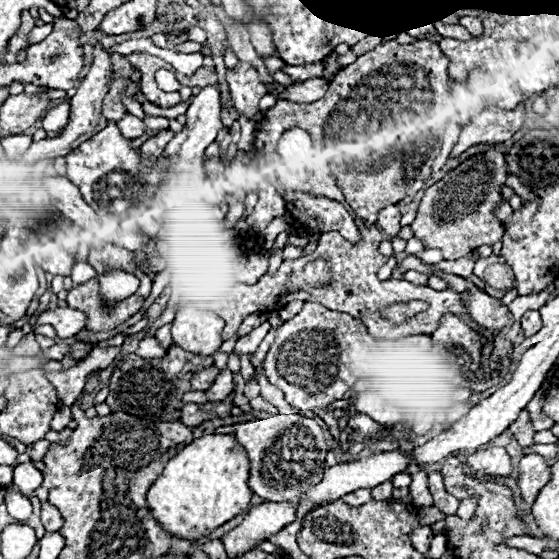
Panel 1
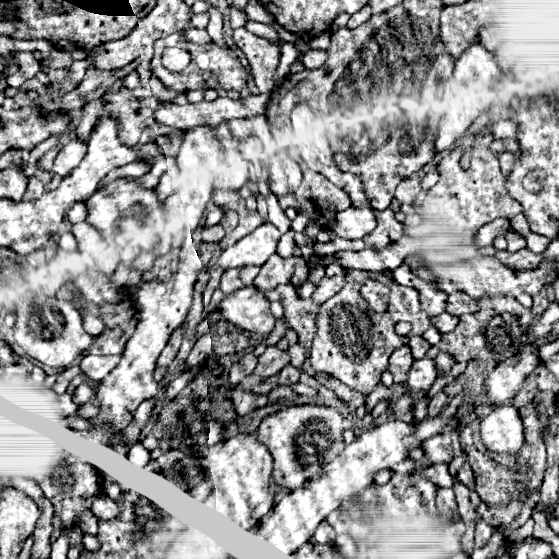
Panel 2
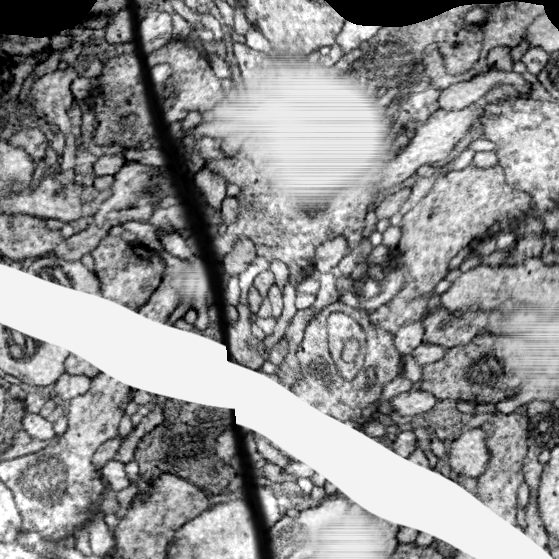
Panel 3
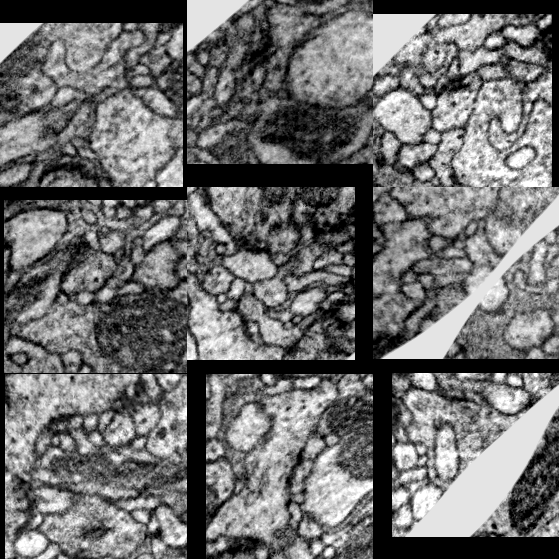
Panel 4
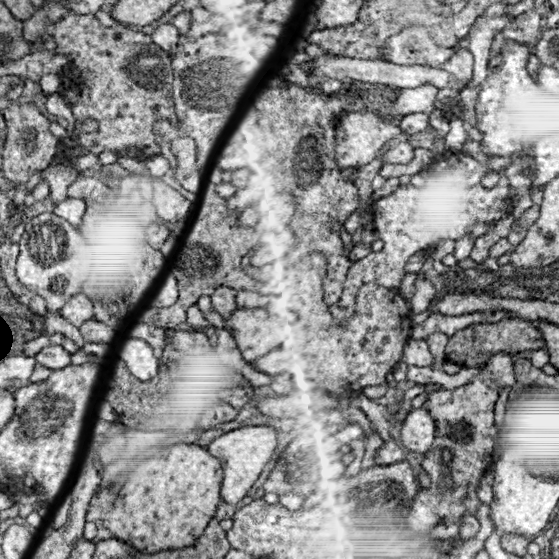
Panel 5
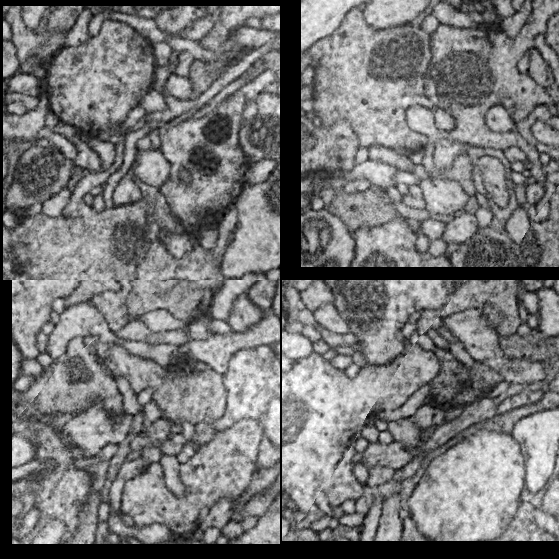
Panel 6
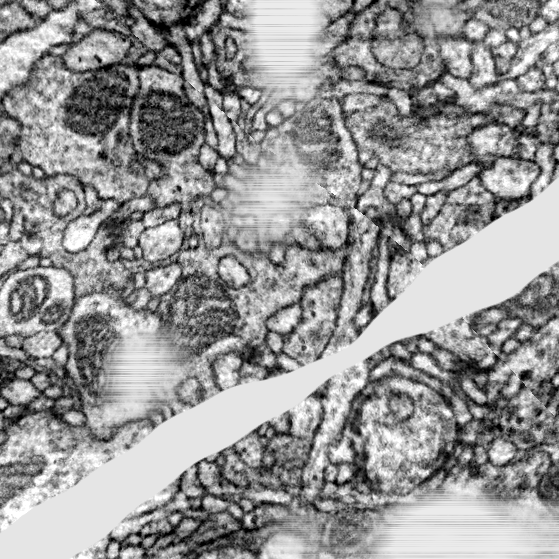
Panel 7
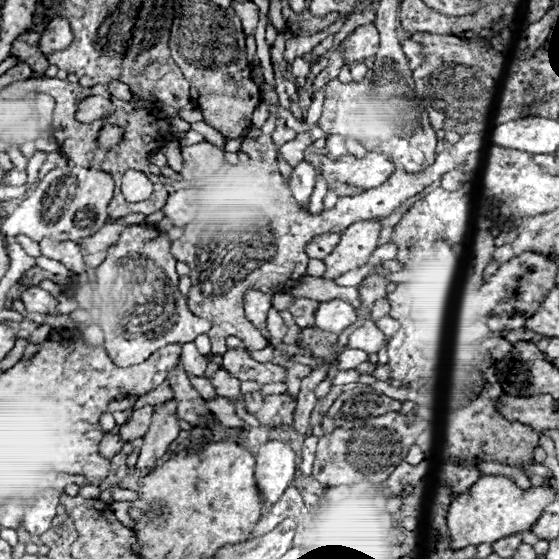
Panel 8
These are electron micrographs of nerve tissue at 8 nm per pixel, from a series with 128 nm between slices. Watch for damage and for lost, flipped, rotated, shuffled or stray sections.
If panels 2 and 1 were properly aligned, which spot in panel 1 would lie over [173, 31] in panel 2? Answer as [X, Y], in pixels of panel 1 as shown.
[167, 51]

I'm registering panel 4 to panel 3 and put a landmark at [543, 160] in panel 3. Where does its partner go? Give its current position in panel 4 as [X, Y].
[145, 174]

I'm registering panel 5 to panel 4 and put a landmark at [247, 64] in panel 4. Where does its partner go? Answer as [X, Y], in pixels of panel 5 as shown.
[80, 495]

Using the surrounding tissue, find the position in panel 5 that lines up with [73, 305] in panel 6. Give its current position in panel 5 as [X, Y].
[326, 0]

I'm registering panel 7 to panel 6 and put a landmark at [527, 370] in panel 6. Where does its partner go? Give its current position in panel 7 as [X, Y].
[274, 475]

